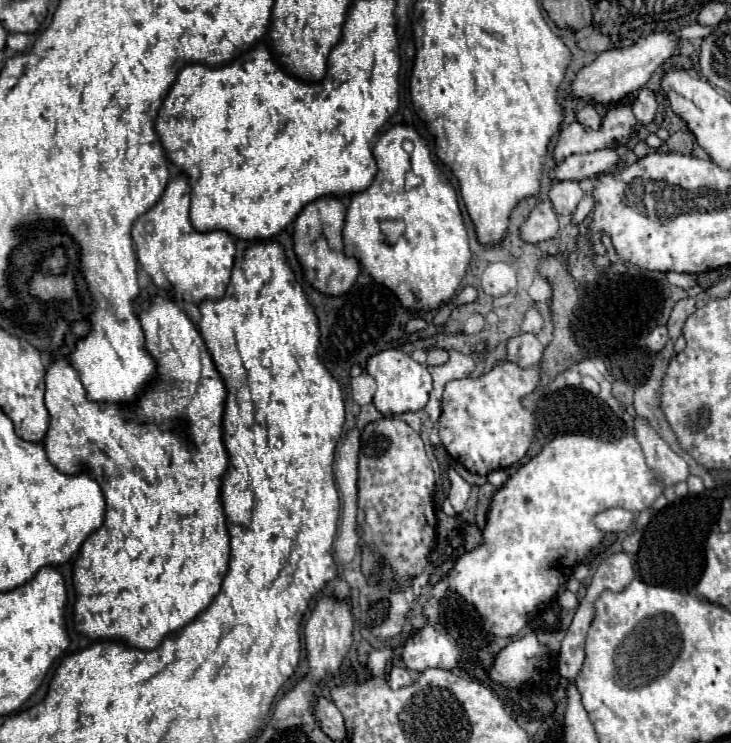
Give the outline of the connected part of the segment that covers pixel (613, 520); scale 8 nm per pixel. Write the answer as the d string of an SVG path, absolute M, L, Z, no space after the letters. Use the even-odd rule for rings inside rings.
M606 509L594 517L594 525L604 533L620 533L626 531L634 521L634 513L626 509Z

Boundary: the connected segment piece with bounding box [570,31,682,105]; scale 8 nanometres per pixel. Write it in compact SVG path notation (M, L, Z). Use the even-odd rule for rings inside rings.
M650 33L646 37L640 37L634 45L624 47L624 49L610 49L600 53L590 65L582 67L576 75L576 79L570 85L570 97L576 101L586 101L592 105L616 105L620 103L626 95L642 89L648 79L652 77L654 71L658 71L666 59L670 59L682 39L674 33Z

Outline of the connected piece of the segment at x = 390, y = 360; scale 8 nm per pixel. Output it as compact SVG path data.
M386 349L368 359L366 373L374 377L378 389L374 393L374 405L384 415L398 415L408 411L420 411L424 403L428 403L428 395L432 391L432 377L426 365L414 361L408 353L400 349Z

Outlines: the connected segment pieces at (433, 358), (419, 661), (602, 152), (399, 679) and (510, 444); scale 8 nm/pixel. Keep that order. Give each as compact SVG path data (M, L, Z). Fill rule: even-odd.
M440 347L428 349L426 365L444 365L444 363L448 363L448 351L446 349L440 349Z
M424 625L404 643L402 661L414 671L424 671L430 667L454 669L458 663L458 647L432 625Z
M604 147L592 153L582 153L582 155L570 155L562 163L556 165L554 169L554 181L582 181L586 177L604 173L620 163L620 153L618 149Z
M394 667L392 671L390 671L390 681L388 681L388 685L392 687L392 689L400 689L400 687L406 687L406 685L410 685L412 683L412 679L410 679L410 675L408 675L408 669L404 669L404 667Z
M498 363L490 373L478 379L460 379L444 389L440 415L440 439L446 451L464 467L482 469L488 475L492 469L506 469L518 463L534 437L534 415L522 409L520 399L538 385L540 369L520 369L514 363Z

